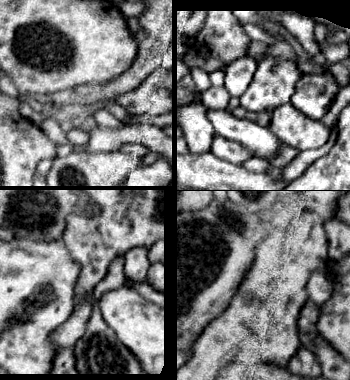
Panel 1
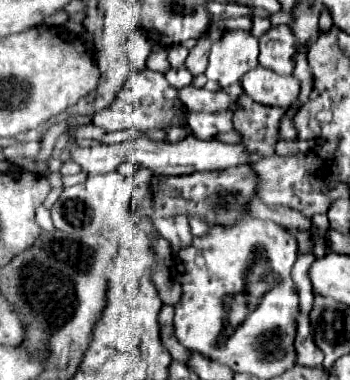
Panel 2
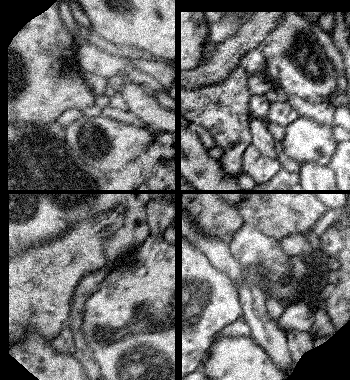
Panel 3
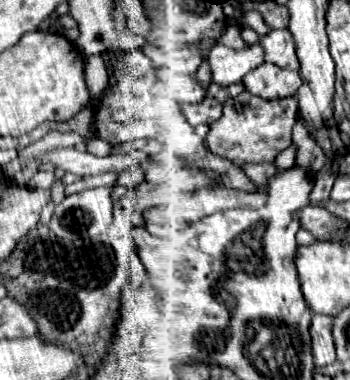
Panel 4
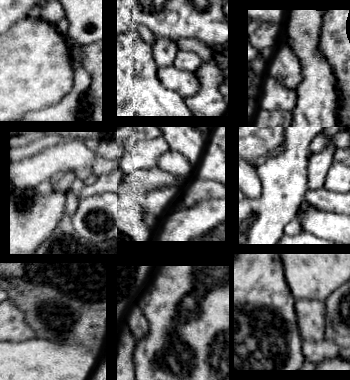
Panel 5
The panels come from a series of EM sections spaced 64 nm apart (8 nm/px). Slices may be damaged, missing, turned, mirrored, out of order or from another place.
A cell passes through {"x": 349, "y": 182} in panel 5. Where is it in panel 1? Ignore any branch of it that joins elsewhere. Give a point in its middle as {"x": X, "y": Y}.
{"x": 137, "y": 263}

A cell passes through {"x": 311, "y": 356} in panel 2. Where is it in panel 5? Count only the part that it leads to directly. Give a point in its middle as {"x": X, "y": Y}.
{"x": 311, "y": 316}

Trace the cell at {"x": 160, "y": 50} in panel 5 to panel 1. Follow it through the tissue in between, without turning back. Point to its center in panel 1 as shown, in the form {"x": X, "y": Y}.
{"x": 216, "y": 98}

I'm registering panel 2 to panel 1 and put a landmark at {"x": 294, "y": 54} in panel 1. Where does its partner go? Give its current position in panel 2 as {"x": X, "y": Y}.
{"x": 247, "y": 16}

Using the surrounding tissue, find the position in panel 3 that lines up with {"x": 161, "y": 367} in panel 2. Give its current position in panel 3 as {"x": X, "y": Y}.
{"x": 55, "y": 316}

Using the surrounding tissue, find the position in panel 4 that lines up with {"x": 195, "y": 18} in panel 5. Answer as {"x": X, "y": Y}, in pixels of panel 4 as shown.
{"x": 196, "y": 21}

